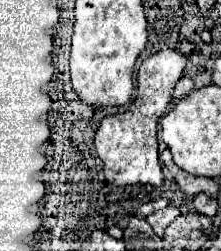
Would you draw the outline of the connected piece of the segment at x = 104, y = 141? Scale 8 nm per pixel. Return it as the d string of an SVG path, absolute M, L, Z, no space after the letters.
M165 47L147 57L139 67L139 93L133 109L105 117L95 135L97 155L105 167L105 179L113 185L155 185L163 183L157 153L157 121L173 99L173 89L183 77L187 57L179 49Z

